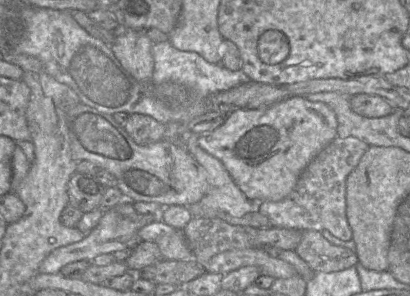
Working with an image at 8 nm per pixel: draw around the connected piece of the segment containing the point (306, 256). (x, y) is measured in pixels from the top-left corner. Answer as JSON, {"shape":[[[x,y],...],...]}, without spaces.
{"shape":[[[315,230],[302,231],[301,241],[295,252],[313,272],[337,272],[358,263],[354,251],[331,244]]]}

